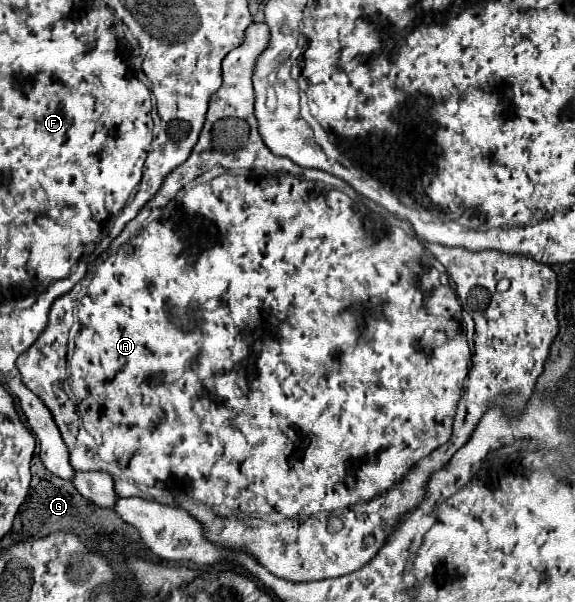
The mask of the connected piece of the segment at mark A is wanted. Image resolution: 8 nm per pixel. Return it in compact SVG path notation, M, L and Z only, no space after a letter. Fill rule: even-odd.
M253 23L253 25L251 25L251 27L247 27L247 35L245 35L245 37L243 37L243 43L241 43L241 45L239 45L239 47L235 47L235 49L233 49L233 51L229 51L229 53L227 53L227 57L225 57L225 59L223 59L223 85L221 85L221 89L219 89L219 91L217 91L217 93L215 93L215 95L213 95L213 97L211 97L211 101L209 101L209 111L207 111L207 121L205 121L205 127L203 127L203 131L201 131L201 135L199 135L199 141L197 141L197 145L195 145L195 147L193 147L193 151L191 151L191 155L189 155L189 159L187 159L187 161L185 161L185 163L183 163L183 165L179 165L179 167L177 167L177 169L175 169L175 171L171 171L171 175L167 175L167 179L165 179L165 181L163 181L163 185L161 185L161 189L159 189L159 193L157 193L157 195L155 195L155 199L151 199L151 209L155 209L155 207L157 207L157 209L159 209L159 211L139 211L139 215L137 215L137 217L135 217L135 219L133 219L133 221L131 221L131 223L129 223L129 225L127 225L127 227L125 227L125 229L123 229L123 231L121 231L121 235L119 235L119 237L117 237L117 239L115 239L115 241L113 241L113 243L111 243L111 247L109 247L109 251L105 251L105 253L103 253L103 255L109 255L109 257L107 257L107 259L103 259L103 263L101 263L101 257L97 257L97 261L95 261L95 263L93 263L93 265L90 265L90 266L89 266L89 270L88 270L88 273L87 273L87 275L86 275L86 276L85 276L85 278L84 278L84 279L82 279L82 280L81 280L81 281L80 281L80 282L81 282L81 284L82 284L82 287L79 287L79 285L77 285L77 287L75 287L75 289L73 289L73 291L71 291L71 293L67 293L67 295L63 295L63 297L59 297L59 299L57 299L57 305L55 305L55 303L53 303L53 305L51 305L51 311L49 311L49 325L47 325L47 327L45 327L45 331L43 331L43 333L41 333L41 335L39 335L39 339L37 339L37 341L35 341L35 343L33 343L33 347L31 347L31 349L27 349L27 351L25 351L25 353L23 353L23 355L21 355L21 357L19 357L19 359L17 359L17 369L19 369L19 373L21 373L21 381L23 381L23 383L25 383L25 387L29 387L29 389L31 389L31 391L33 391L33 393L35 393L35 395L37 395L37 397L39 397L39 399L41 399L41 401L43 401L43 397L45 397L45 395L53 395L53 399L59 399L59 405L57 405L57 407L63 407L63 405L65 405L65 409L63 409L63 411L75 411L75 413L77 413L77 415L75 415L75 423L77 423L77 418L79 418L79 419L78 419L78 421L79 421L79 428L78 428L78 434L77 434L77 438L76 438L76 445L77 445L77 447L81 447L81 454L84 454L84 455L91 455L91 453L93 453L93 455L95 455L95 459L97 459L97 463L95 463L95 467L91 467L91 471L103 471L103 472L106 472L106 473L109 473L109 474L111 474L111 475L112 475L112 476L113 476L113 477L112 477L112 478L113 478L113 480L114 480L114 484L115 484L115 485L114 485L114 488L115 488L115 493L117 493L117 495L119 495L119 497L141 497L141 498L144 498L144 499L151 499L151 500L153 500L153 501L161 501L161 504L165 504L165 505L177 505L177 507L183 507L183 509L187 509L187 511L189 511L189 513L191 513L191 515L193 515L193 517L195 517L195 519L197 519L197 521L199 521L199 523L201 523L201 525L203 525L203 533L205 533L205 537L207 537L207 539L209 539L209 541L211 541L211 543L215 543L215 545L219 545L219 547L229 547L229 549L241 549L241 551L245 551L245 553L249 553L249 555L253 555L253 557L255 557L255 559L257 559L257 561L259 561L259 563L261 563L261 565L263 565L263 567L265 567L265 569L269 569L269 571L271 571L271 573L273 573L273 575L275 575L275 567L287 567L287 571L295 571L295 567L307 567L307 571L347 571L347 573L353 573L353 571L357 571L357 569L361 569L361 567L363 567L363 565L365 565L365 563L369 563L369 561L367 561L367 559L369 559L369 551L375 551L375 549L377 549L377 551L379 551L379 549L381 549L381 547L383 547L383 543L385 543L385 539L387 539L387 535L389 535L389 533L391 533L391 531L393 531L393 527L395 527L395 523L397 523L397 519L399 519L399 517L401 517L401 515L403 515L403 513L407 513L407 511L411 511L411 509L413 509L413 507L415 507L415 505L419 505L419 503L421 503L421 499L423 499L423 495L425 495L425 485L427 485L427 481L429 481L429 477L431 477L431 473L433 473L433 471L437 471L437 469L441 469L441 467L445 467L445 463L447 463L447 461L449 461L449 459L451 459L451 457L453 457L453 453L455 453L455 451L457 451L457 449L459 449L459 447L463 447L463 445L465 445L465 443L467 443L467 441L469 441L469 437L471 437L471 433L473 433L473 431L475 431L475 427L477 427L477 423L479 423L479 419L481 419L481 417L483 417L483 413L485 413L485 411L487 411L487 409L489 409L489 407L491 407L491 403L495 403L495 405L501 405L501 407L503 407L503 409L505 409L505 411L509 411L509 413L511 413L511 415L513 415L513 413L515 413L515 411L519 411L519 407L523 407L523 405L525 405L525 403L527 403L527 399L529 399L529 395L531 395L531 393L533 393L533 389L535 389L535 381L537 381L537 377L539 377L539 375L541 375L541 373L543 373L543 363L545 363L545 359L547 359L547 355L549 355L549 347L551 347L551 343L553 343L553 339L555 339L555 335L557 335L557 333L559 333L559 321L557 321L557 305L555 305L555 303L557 303L557 285L559 285L559 283L557 283L557 275L555 275L555 271L553 271L553 269L551 269L551 267L549 267L549 265L543 265L543 263L537 263L537 261L533 261L533 259L529 259L529 257L513 257L513 255L505 255L505 253L499 253L499 251L469 251L469 249L463 249L463 247L443 247L443 245L433 245L433 243L429 243L429 245L427 245L427 249L429 249L429 251L431 251L431 253L433 253L433 255L435 255L435 257L437 257L437 259L439 259L439 261L441 261L441 263L443 263L443 267L445 267L445 269L447 269L447 273L449 273L449 277L451 277L451 279L453 279L453 283L455 283L455 291L457 291L457 297L459 297L459 303L461 303L461 305L459 305L459 303L457 303L457 297L455 297L455 291L453 291L453 289L451 289L451 285L449 285L449 277L447 277L447 273L439 273L439 271L437 271L437 269L435 269L435 267L431 267L431 265L429 265L429 259L427 259L427 253L425 253L425 247L423 247L423 245L421 245L421 241L419 241L419 239L415 239L415 237L411 237L411 235L407 235L407 233L405 233L405 231L403 231L403 229L401 229L401 227L399 227L399 225L389 225L389 221L385 221L385 219L383 219L383 217L381 217L381 215L375 215L375 213L371 213L371 211L379 211L379 209L373 209L373 207L369 207L369 205L367 205L367 203L365 203L365 201L363 201L363 199L359 199L359 197L355 197L355 199L357 199L357 201L359 201L359 203L361 203L361 205L363 205L363 207L367 207L367 211L363 211L363 209L361 209L361 205L359 205L359 203L357 203L357 201L355 201L355 199L351 199L351 197L349 197L349 195L353 195L353 189L351 189L351 187L349 187L349 185L347 185L347 183L345 183L345 181L341 181L341 179L337 179L337 177L333 177L333 175L329 175L329 173L323 173L323 171L317 171L317 169L303 169L303 171L305 171L305 173L307 173L307 171L309 171L309 175L305 175L305 177L307 177L307 179L305 179L305 177L299 177L299 175L293 175L293 173L285 173L285 171L287 171L287 165L291 165L291 161L289 161L289 159L285 159L285 157L277 157L277 155L273 155L273 153L271 153L271 151L269 151L269 149L267 149L267 145L265 145L265 143L263 143L263 139L261 139L261 135L259 135L259 131L257 131L257 119L255 119L255 115L253 115L253 101L255 101L255 95L253 95L253 85L251 85L251 75L253 75L253 67L255 67L255 59L257 59L257 57L259 57L259 53L261 53L261 51L263 51L263 49L265 49L265 47L267 47L267 43L269 43L269 27L267 27L267 25L265 25L265 23ZM313 173L323 173L323 175L325 175L325 177L329 177L329 179L335 179L335 181L339 181L339 183L331 183L331 185L333 185L333 187L339 187L339 189L343 189L343 191L345 191L345 193L347 193L347 195L345 195L345 193L343 193L343 191L339 191L339 189L333 189L333 187L323 187L323 185L321 185L321 183L317 183L317 181L309 181L309 179L311 179L311 175L313 175ZM501 279L509 279L509 281L511 281L511 287L509 287L509 289L507 289L507 293L499 293L499 291L497 291L497 283L499 283L499 281L501 281ZM367 302L371 302L371 303L373 303L373 304L375 304L375 303L379 303L379 311L369 311L369 309L367 309ZM461 307L463 307L463 309L465 309L465 311L467 311L467 313L469 313L469 315L471 315L471 317L473 317L473 321L475 321L475 353L473 353L473 357L471 357L471 351L469 351L469 345L467 345L467 339L465 339L465 331L463 331L463 327L465 327L465 325L463 325L463 319L461 319ZM465 377L467 377L467 383L465 383L465 391L467 391L467 399L465 399L465 405L467 405L467 409L465 409L465 413L463 413L463 415L461 415L461 409L459 409L459 413L457 413L457 415L455 415L455 411L457 411L457 403L459 403L459 399L461 399L461 393L463 393L463 379L465 379ZM305 489L309 489L309 491L311 491L311 495L309 495L309 499L307 499L307 495L305 495ZM333 509L343 509L343 511L339 511L339 517L341 517L341 521L343 521L343 529L341 529L341 531L335 531L335 533L333 533L333 531L329 531L329 529L327 529L327 519L329 519L329 515L315 515L315 513L317 513L317 511L333 511Z

